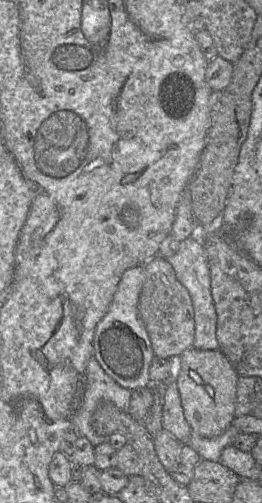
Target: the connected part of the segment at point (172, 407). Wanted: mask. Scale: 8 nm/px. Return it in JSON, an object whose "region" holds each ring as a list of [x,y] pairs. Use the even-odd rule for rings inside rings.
{"region":[[[175,379],[167,382],[163,399],[162,429],[172,433],[181,443],[186,444],[192,431],[185,419]]]}

